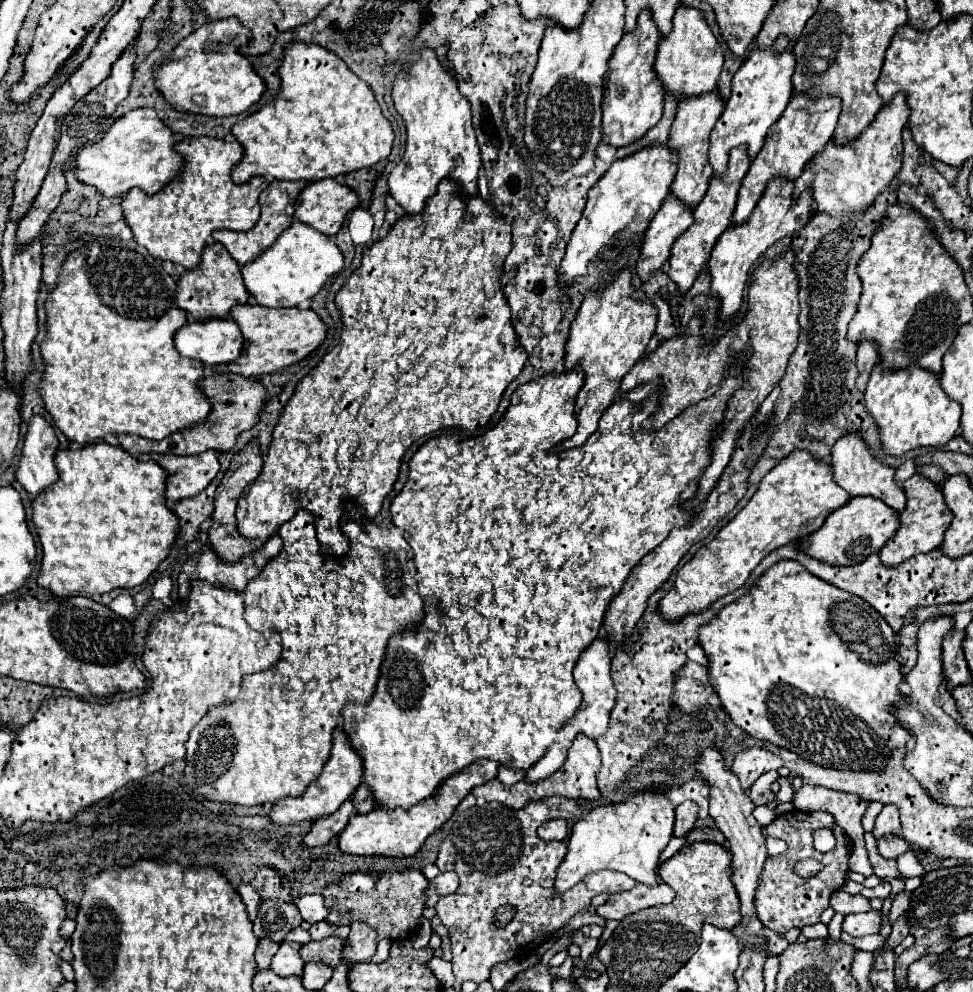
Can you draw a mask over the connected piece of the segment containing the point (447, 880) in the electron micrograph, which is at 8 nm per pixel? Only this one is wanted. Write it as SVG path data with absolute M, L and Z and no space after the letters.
M443 872L439 876L435 876L431 882L429 882L429 888L427 888L427 896L431 894L439 894L439 896L445 896L445 894L453 894L459 886L459 880L457 880L457 874L455 872Z

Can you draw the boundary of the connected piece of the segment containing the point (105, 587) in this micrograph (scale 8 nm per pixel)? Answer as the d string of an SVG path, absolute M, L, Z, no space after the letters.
M97 442L79 450L59 450L55 454L59 480L45 488L33 504L33 524L37 528L43 560L37 584L55 596L67 594L105 594L115 588L133 588L143 584L169 554L177 538L179 520L167 508L165 470L157 462L139 462L121 446Z

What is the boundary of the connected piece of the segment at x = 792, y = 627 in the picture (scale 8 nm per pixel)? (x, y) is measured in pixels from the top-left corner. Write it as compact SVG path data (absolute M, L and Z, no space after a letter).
M779 560L775 562L757 582L755 586L737 598L733 604L725 606L713 620L703 624L699 628L699 644L705 650L705 656L709 660L707 672L709 672L709 682L713 684L713 690L717 692L723 710L727 716L743 728L747 734L759 740L767 740L779 748L787 748L795 752L797 756L819 764L827 768L837 768L837 770L883 770L885 762L889 760L891 752L895 748L901 748L909 742L909 732L889 714L889 706L899 706L905 704L905 696L899 690L899 684L903 682L901 674L901 664L895 660L897 654L897 644L895 644L895 632L889 628L889 624L883 620L883 616L871 608L865 600L861 600L855 594L849 594L845 590L839 590L837 586L827 584L825 580L813 576L805 566L801 566L795 560Z

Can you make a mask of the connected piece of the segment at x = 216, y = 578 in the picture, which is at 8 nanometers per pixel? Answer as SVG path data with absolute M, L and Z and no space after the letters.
M273 534L263 546L261 546L261 552L255 552L253 556L245 556L245 560L239 560L237 564L221 564L221 560L217 560L217 554L209 548L209 550L199 550L195 552L193 556L189 556L189 560L183 564L181 568L181 574L179 574L179 596L185 598L189 594L189 584L191 580L207 580L211 584L217 584L217 586L225 586L225 588L231 588L231 590L237 590L237 592L243 592L245 584L255 578L257 574L261 574L261 568L267 564L269 558L277 556L279 550L281 550L283 542L279 538L279 534Z

